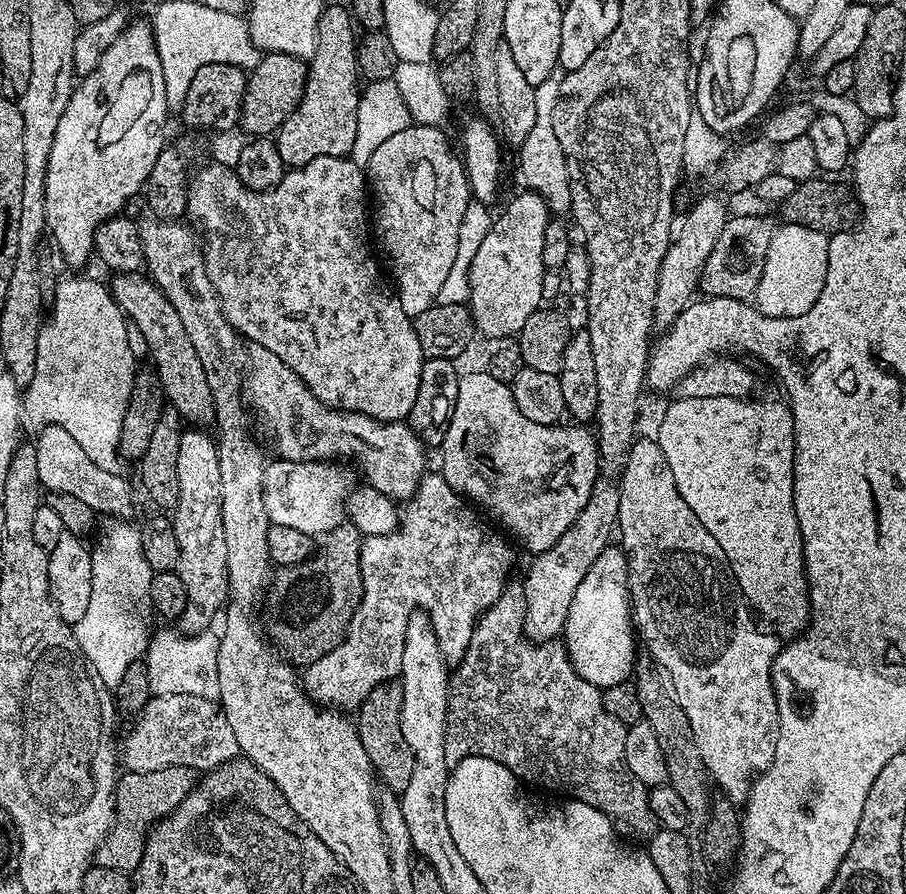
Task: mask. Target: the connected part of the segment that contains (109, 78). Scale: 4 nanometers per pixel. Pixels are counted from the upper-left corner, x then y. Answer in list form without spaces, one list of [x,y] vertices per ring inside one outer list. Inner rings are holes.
[[[144,22],[144,24],[129,23],[128,27],[118,34],[118,38],[114,38],[114,42],[108,47],[106,54],[102,54],[102,62],[98,62],[96,69],[90,75],[83,77],[73,87],[70,102],[66,106],[61,120],[58,122],[58,130],[54,130],[54,146],[50,146],[48,173],[44,183],[44,205],[46,206],[46,222],[48,223],[47,231],[50,233],[50,236],[56,239],[56,248],[64,255],[64,260],[70,267],[80,268],[87,262],[88,255],[91,257],[96,247],[96,231],[106,221],[111,220],[113,216],[121,215],[123,208],[120,207],[139,188],[141,191],[147,185],[150,170],[154,170],[154,162],[158,162],[158,154],[166,147],[164,127],[168,124],[168,115],[170,115],[170,109],[166,102],[166,82],[162,78],[162,62],[158,58],[156,36],[152,33],[152,25],[148,22]]]

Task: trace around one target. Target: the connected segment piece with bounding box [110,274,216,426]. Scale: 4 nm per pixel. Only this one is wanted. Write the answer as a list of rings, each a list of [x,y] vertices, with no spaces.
[[[120,274],[116,280],[110,284],[110,291],[116,300],[116,305],[123,310],[125,317],[130,318],[133,329],[140,331],[140,336],[144,339],[144,344],[148,347],[148,352],[152,355],[154,371],[160,378],[160,385],[164,388],[164,399],[185,421],[191,422],[196,426],[208,426],[213,423],[216,407],[210,394],[210,382],[206,382],[206,370],[202,370],[202,362],[198,362],[198,353],[195,352],[190,338],[186,338],[186,330],[182,330],[182,318],[178,318],[174,306],[165,298],[164,293],[152,283],[151,279],[145,278],[140,274]]]

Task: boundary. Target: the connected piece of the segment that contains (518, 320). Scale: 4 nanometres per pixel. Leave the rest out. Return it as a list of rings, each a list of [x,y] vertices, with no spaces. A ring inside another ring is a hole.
[[[531,190],[523,191],[509,202],[501,216],[493,219],[486,238],[482,238],[482,246],[478,246],[472,256],[472,265],[468,267],[470,294],[467,307],[472,313],[475,331],[488,336],[489,341],[519,334],[522,326],[526,326],[526,318],[541,311],[545,303],[542,238],[546,238],[550,213],[543,196]]]

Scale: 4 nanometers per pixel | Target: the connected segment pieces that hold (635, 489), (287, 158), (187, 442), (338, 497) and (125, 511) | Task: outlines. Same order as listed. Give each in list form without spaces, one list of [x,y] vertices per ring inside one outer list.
[[[642,439],[635,441],[625,459],[625,466],[622,478],[619,477],[619,506],[617,516],[618,540],[628,557],[628,595],[632,605],[632,615],[634,617],[634,628],[639,639],[648,646],[647,653],[652,657],[657,668],[666,677],[670,685],[670,691],[675,696],[678,706],[682,706],[682,711],[690,722],[690,730],[694,730],[694,742],[698,742],[698,750],[704,759],[704,766],[708,769],[708,775],[714,781],[721,793],[727,796],[735,806],[743,805],[748,799],[748,792],[752,788],[753,779],[765,772],[776,753],[776,735],[780,729],[780,719],[778,718],[778,702],[776,701],[776,691],[772,685],[772,663],[777,654],[780,653],[782,644],[771,631],[763,632],[752,620],[751,609],[742,604],[742,597],[736,580],[732,577],[732,569],[728,567],[728,562],[724,558],[723,552],[716,544],[716,539],[707,532],[697,521],[694,510],[682,498],[674,480],[673,470],[670,469],[670,462],[667,461],[662,448],[655,440],[646,442]]]
[[[329,3],[318,18],[318,46],[307,61],[308,81],[302,102],[274,136],[278,154],[282,154],[282,162],[289,169],[306,166],[314,158],[347,157],[351,153],[348,151],[357,147],[358,102],[362,91],[360,67],[356,64],[358,28],[351,11],[340,4]]]
[[[186,430],[182,446],[178,446],[178,502],[171,509],[170,519],[174,538],[178,538],[178,566],[186,586],[188,604],[178,618],[181,633],[207,632],[212,619],[227,605],[228,559],[226,538],[222,530],[222,470],[217,441],[204,430]]]
[[[276,458],[273,461],[265,465],[262,478],[262,502],[271,523],[294,526],[294,530],[302,530],[313,538],[345,523],[350,491],[346,469],[339,468],[339,463],[323,460],[290,462]]]
[[[47,423],[39,431],[34,441],[38,478],[48,492],[76,498],[93,513],[100,515],[101,512],[108,516],[106,518],[128,518],[132,512],[132,488],[120,477],[119,471],[111,472],[98,466],[98,462],[90,462],[86,450],[82,450],[82,446],[78,446],[78,442],[74,442],[74,438],[57,424]]]

